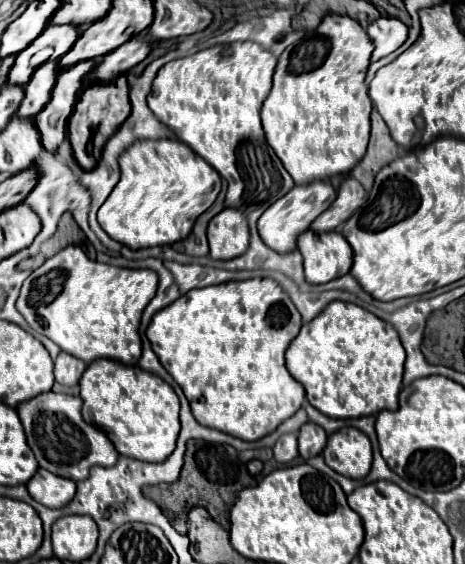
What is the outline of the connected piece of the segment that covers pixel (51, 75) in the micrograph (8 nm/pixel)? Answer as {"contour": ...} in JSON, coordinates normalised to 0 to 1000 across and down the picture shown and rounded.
{"contour":[[[99,108],[95,115],[86,115],[73,126],[65,147],[52,154],[56,168],[52,168],[52,179],[34,204],[43,204],[43,207],[82,204],[95,193],[95,186],[108,179],[108,165],[120,147],[125,126],[129,126],[125,108]]]}

